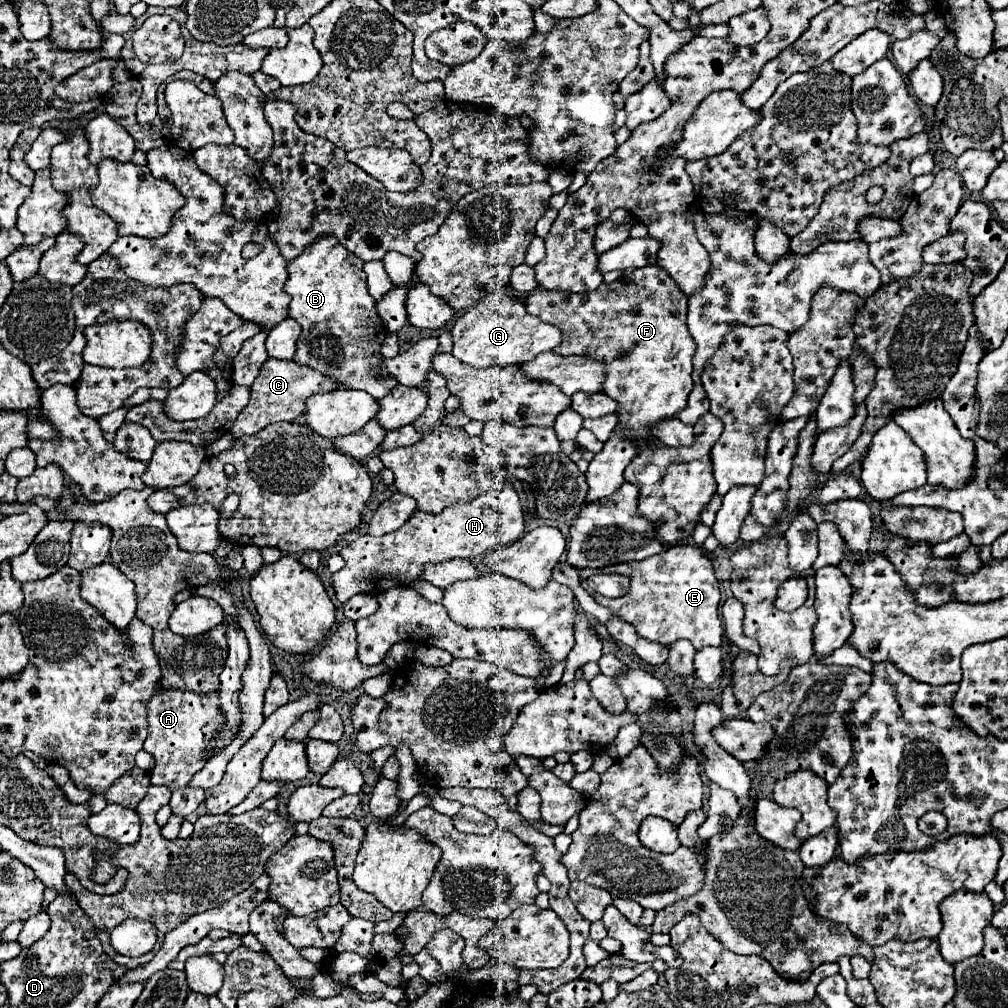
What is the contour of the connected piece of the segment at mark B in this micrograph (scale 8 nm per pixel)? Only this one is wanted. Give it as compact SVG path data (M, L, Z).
M322 237L302 255L288 261L284 291L292 297L288 315L302 327L294 361L320 371L346 389L364 389L380 401L398 387L398 381L382 371L384 357L380 349L388 331L376 315L362 265L364 261L344 249L338 239Z

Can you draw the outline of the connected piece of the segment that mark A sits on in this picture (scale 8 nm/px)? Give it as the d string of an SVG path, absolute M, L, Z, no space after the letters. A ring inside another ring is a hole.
M182 689L160 691L160 695L154 693L146 707L146 721L148 737L144 741L144 749L156 759L150 781L152 785L166 785L170 789L188 785L192 775L204 767L206 759L214 755L208 745L226 725L226 717L220 709L220 697L216 691L198 695Z

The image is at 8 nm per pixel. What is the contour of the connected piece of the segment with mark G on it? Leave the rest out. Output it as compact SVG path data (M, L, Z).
M492 293L480 299L478 305L466 309L456 319L452 327L452 337L452 355L472 367L522 365L542 351L552 351L560 343L560 331L554 325L544 323L534 315L528 315L520 299L498 293Z

